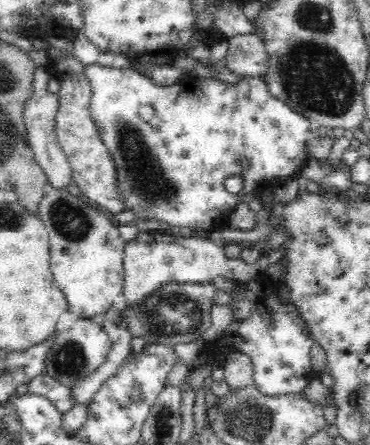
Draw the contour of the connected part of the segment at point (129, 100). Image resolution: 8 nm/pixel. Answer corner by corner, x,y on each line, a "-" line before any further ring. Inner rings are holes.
100,64
86,65
85,75
91,86
91,115
96,125
96,130
112,157
116,171
116,184
118,191
120,191
120,197
124,200
125,208
132,210
137,218
160,220
160,222
166,222
170,226
186,226
186,228
194,228
197,231
212,231
227,226
230,214
241,201
243,194
256,193
267,185
270,187
276,186
280,179
297,175
300,166
307,159
310,159
306,155
306,142
308,140
312,140
317,136
330,136
330,138
334,139
342,138
344,132
343,128
326,128
325,126
317,125
306,118
305,115
294,111
292,107
282,102
281,99
274,98
269,93
268,86
266,86
262,77
252,78
242,75
240,82
233,84
215,79
214,76
204,79
189,76
182,82
172,86
156,86
150,78
142,75
138,70
106,67
-
240,158
248,159
247,169
240,167
-
229,176
241,176
243,178
244,189
242,193
230,194
230,192
227,192
224,187
224,181

